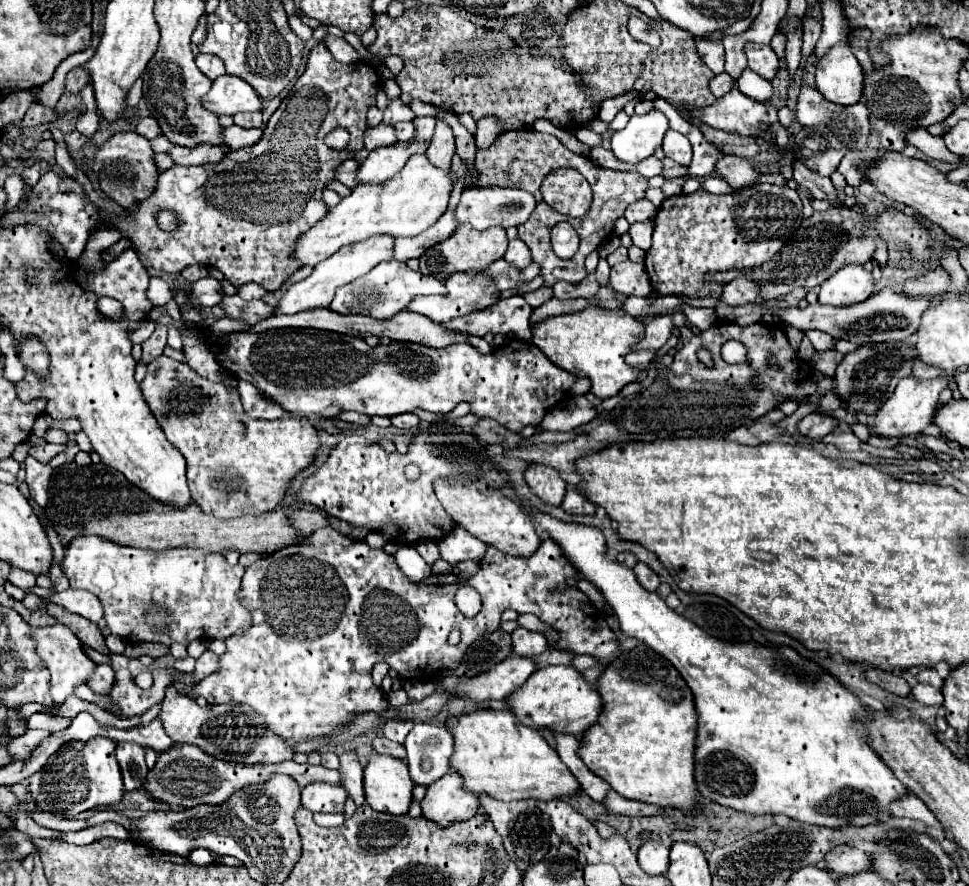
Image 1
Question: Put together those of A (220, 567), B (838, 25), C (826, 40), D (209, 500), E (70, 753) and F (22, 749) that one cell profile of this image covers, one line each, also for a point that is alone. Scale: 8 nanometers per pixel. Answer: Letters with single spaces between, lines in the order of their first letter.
A
B C
D
E
F

